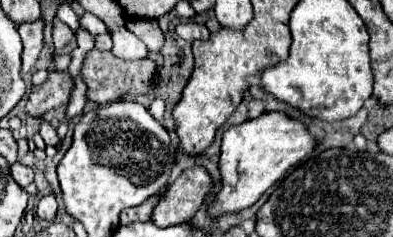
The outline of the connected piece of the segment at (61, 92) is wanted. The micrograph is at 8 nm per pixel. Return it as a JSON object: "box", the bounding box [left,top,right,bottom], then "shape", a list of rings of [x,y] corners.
{"box":[27,71,75,119],"shape":[[[51,71],[43,85],[31,89],[27,101],[27,115],[41,119],[47,111],[55,111],[61,105],[69,103],[73,87],[75,79],[71,77],[71,73]]]}

